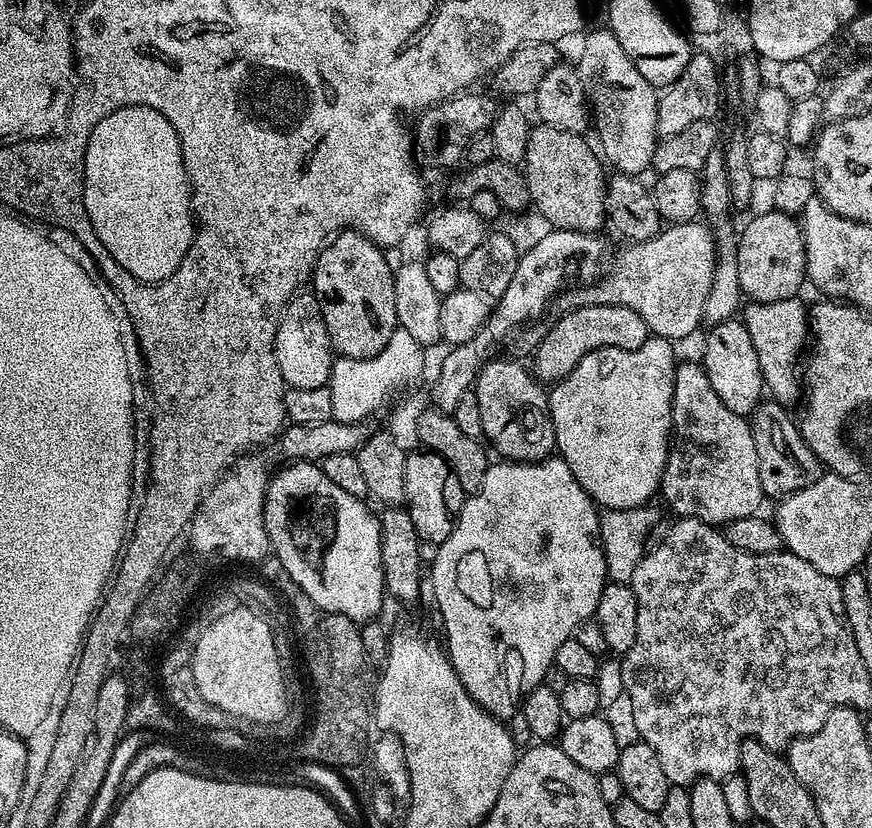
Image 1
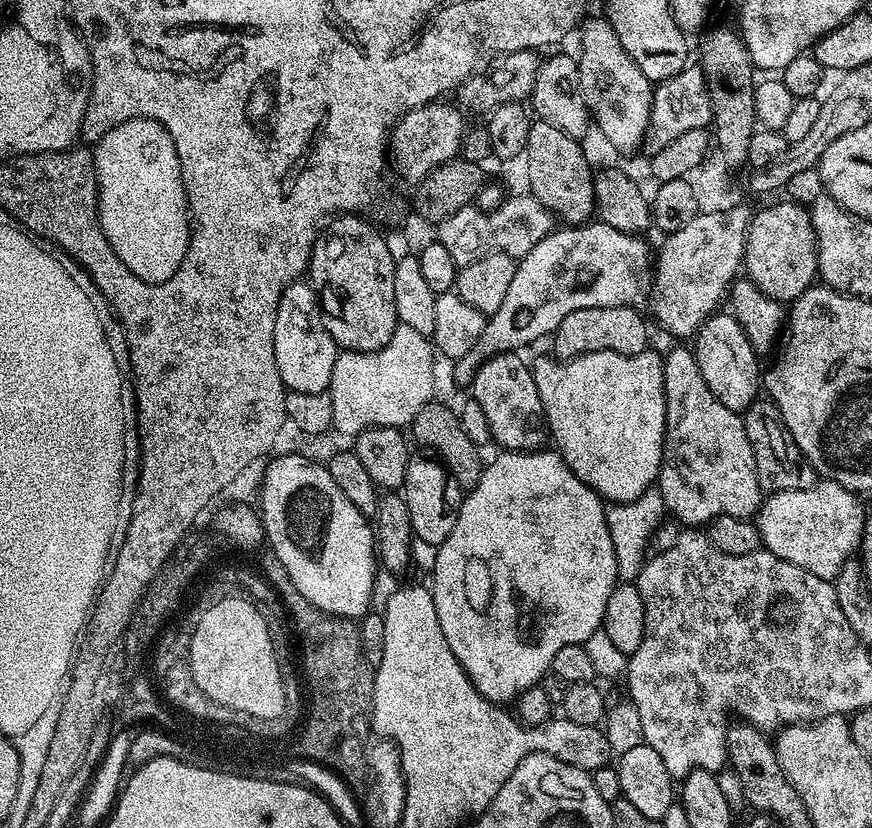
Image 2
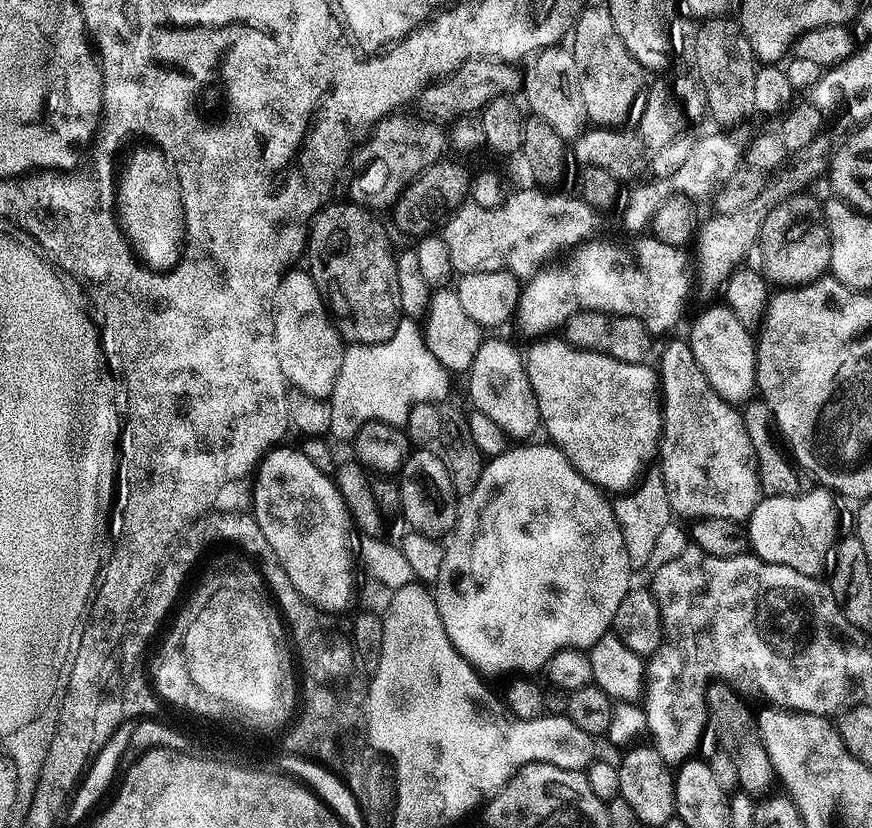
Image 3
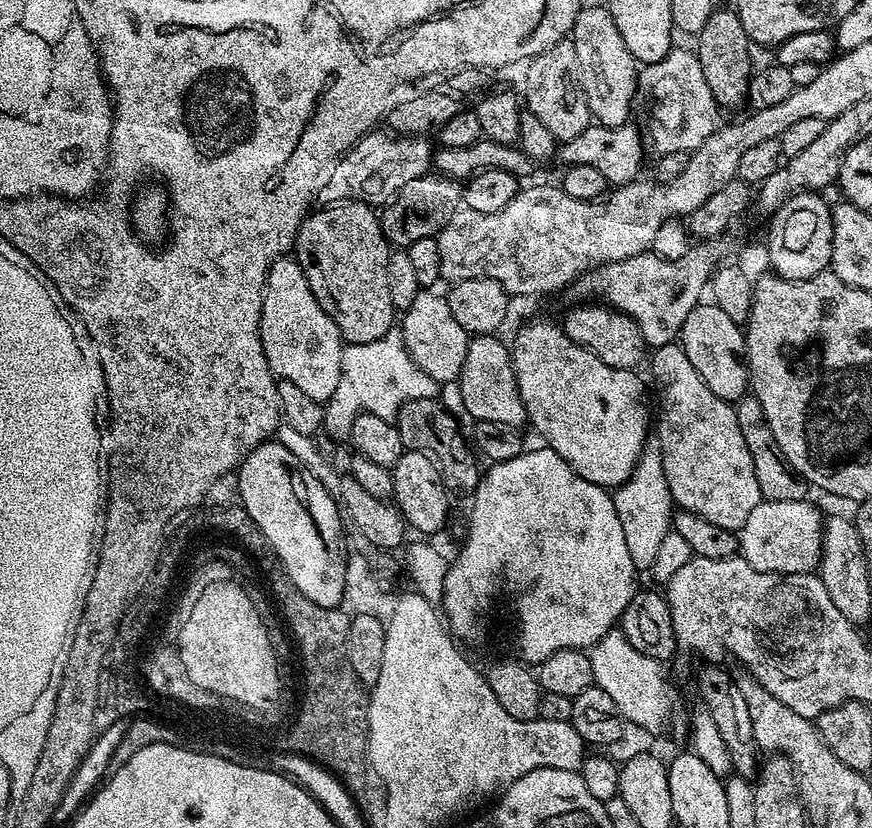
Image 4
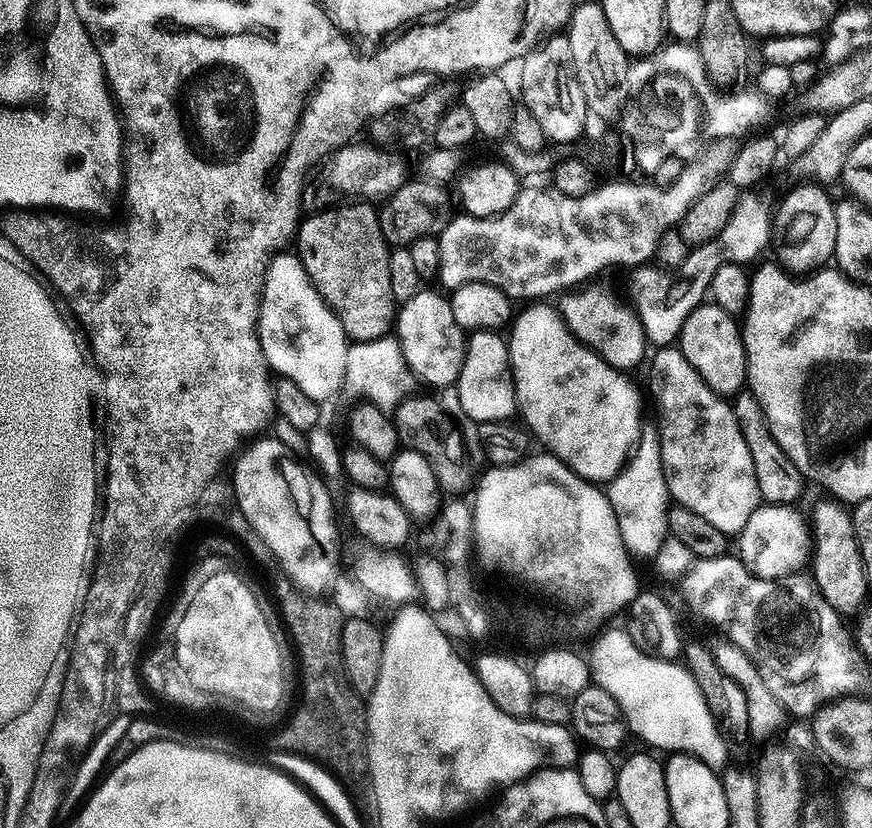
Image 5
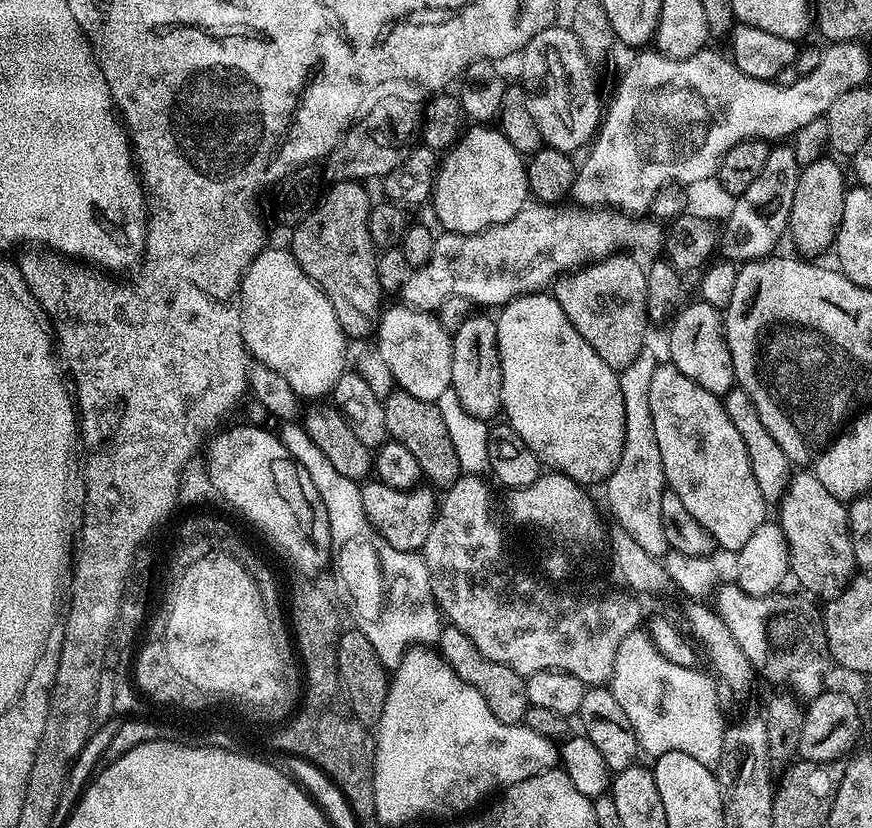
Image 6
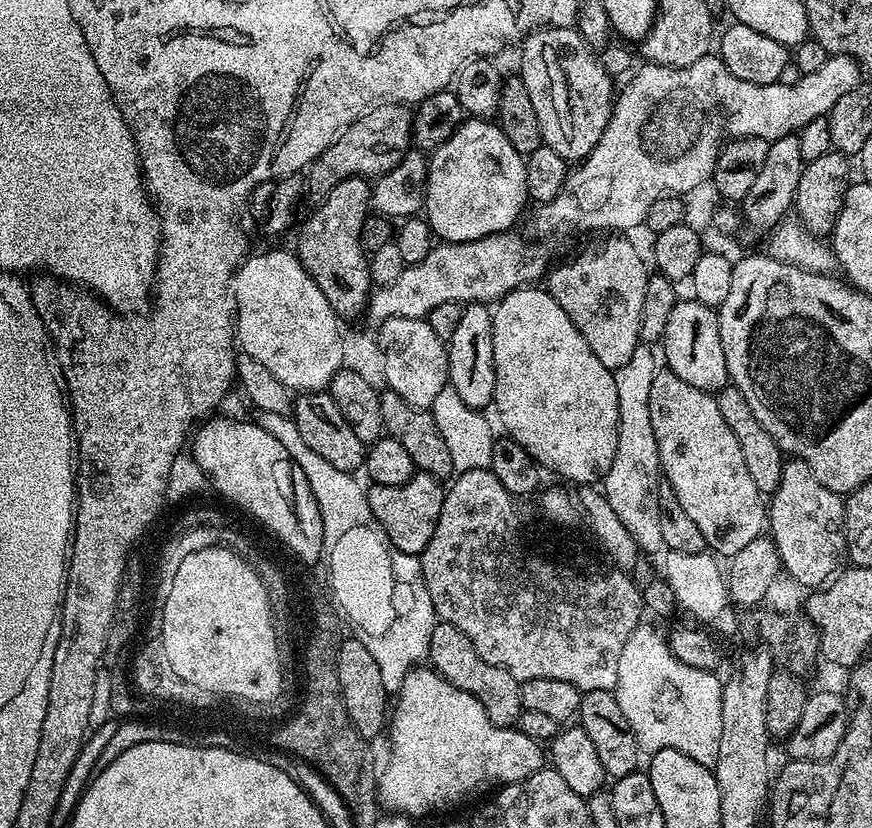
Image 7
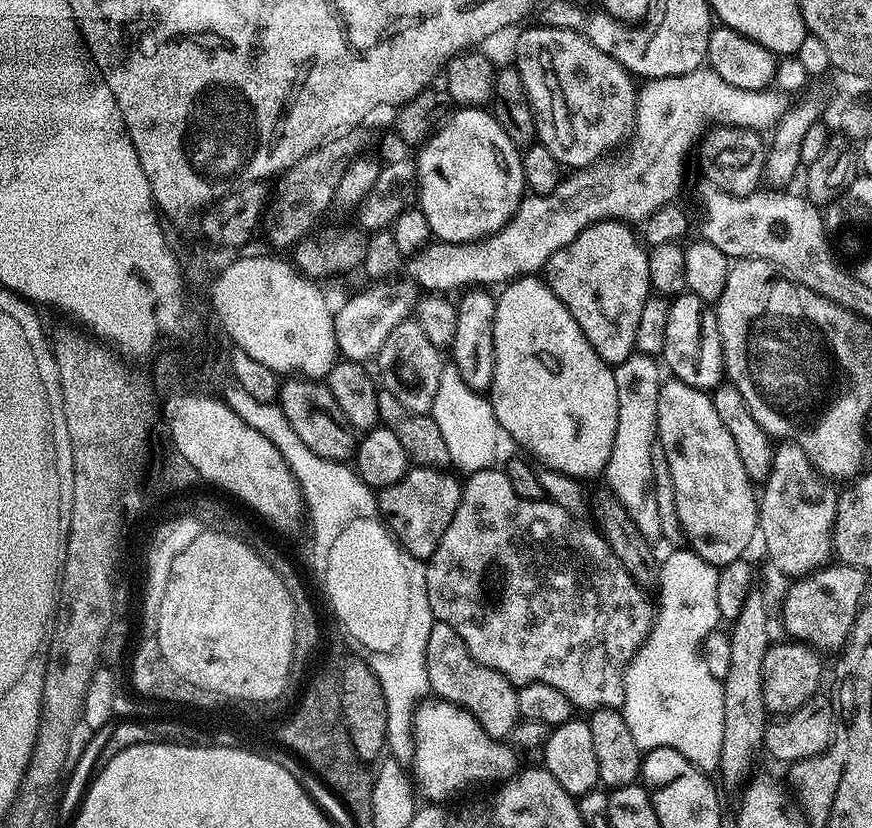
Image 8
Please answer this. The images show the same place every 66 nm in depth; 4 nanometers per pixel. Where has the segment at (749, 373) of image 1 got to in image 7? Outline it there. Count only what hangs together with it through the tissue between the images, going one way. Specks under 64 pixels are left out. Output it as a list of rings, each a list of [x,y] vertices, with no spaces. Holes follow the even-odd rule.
[[[684,298],[677,299],[674,310],[670,310],[670,322],[666,322],[666,330],[664,331],[664,338],[662,341],[662,347],[664,347],[664,356],[662,352],[662,360],[666,363],[667,371],[672,372],[678,378],[682,378],[682,382],[690,382],[690,386],[698,386],[698,390],[703,392],[711,392],[713,394],[720,391],[721,388],[726,387],[730,381],[728,378],[728,367],[726,366],[726,354],[722,350],[722,338],[720,337],[720,317],[718,315],[717,309],[710,307],[710,305],[704,305],[702,302],[696,300],[695,298]]]

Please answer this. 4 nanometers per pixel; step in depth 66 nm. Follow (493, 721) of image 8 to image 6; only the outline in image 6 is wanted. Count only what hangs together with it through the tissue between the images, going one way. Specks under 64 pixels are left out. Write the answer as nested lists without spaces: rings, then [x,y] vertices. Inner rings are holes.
[[[451,626],[441,627],[438,651],[447,664],[456,671],[458,678],[462,678],[470,686],[474,686],[474,690],[478,690],[478,694],[482,694],[482,698],[486,698],[486,706],[490,706],[490,710],[494,714],[494,718],[498,718],[498,722],[519,724],[523,721],[529,705],[524,685],[525,677],[510,670],[510,666],[490,662],[490,658],[481,654],[474,646],[474,642],[470,642],[470,638],[466,638],[466,634],[462,634],[462,630]]]

